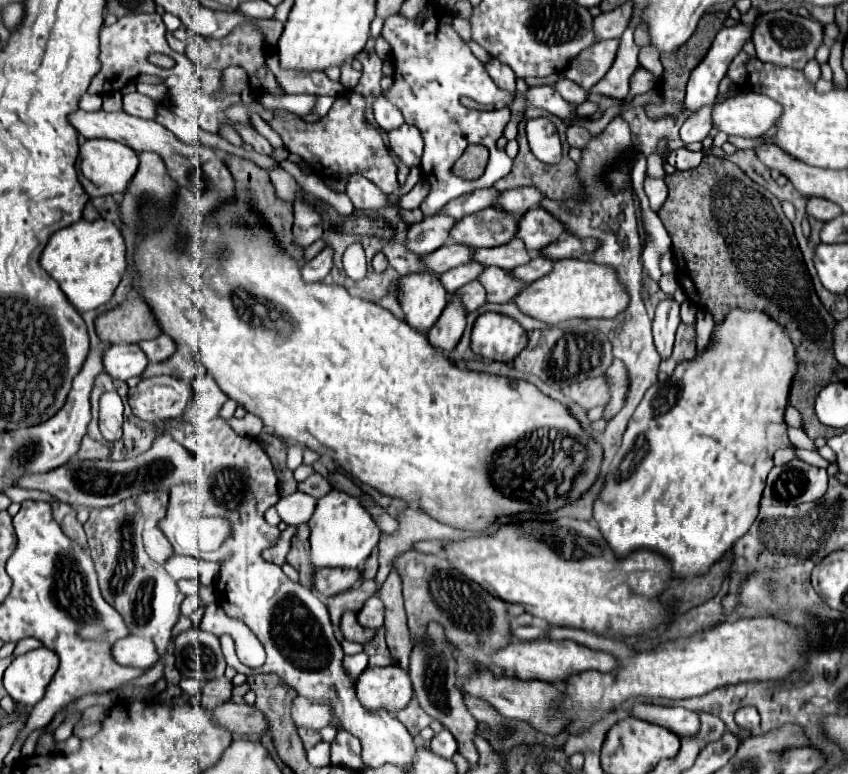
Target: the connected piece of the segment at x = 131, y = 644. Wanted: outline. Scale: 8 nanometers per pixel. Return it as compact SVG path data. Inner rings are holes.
M128 635L120 641L116 641L112 655L120 665L138 667L138 669L150 669L160 659L160 655L156 653L154 641L148 637L144 639L144 637L136 637L136 635Z

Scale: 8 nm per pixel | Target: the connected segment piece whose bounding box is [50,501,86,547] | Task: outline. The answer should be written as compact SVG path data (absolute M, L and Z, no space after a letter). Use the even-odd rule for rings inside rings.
M52 501L52 513L54 513L54 519L62 525L64 533L70 537L70 539L76 539L78 543L82 543L86 547L86 535L84 535L84 527L82 523L78 523L76 519L76 509L68 503L60 503L60 501Z

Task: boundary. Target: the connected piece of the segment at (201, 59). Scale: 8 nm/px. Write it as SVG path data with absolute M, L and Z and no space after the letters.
M238 25L224 39L190 35L186 55L200 67L226 69L240 65L248 73L264 63L264 37L252 25Z

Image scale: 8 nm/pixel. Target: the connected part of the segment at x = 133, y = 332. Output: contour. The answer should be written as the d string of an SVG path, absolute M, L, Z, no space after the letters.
M130 295L118 307L100 313L94 327L100 341L108 343L138 343L156 339L162 333L146 303L136 295Z

